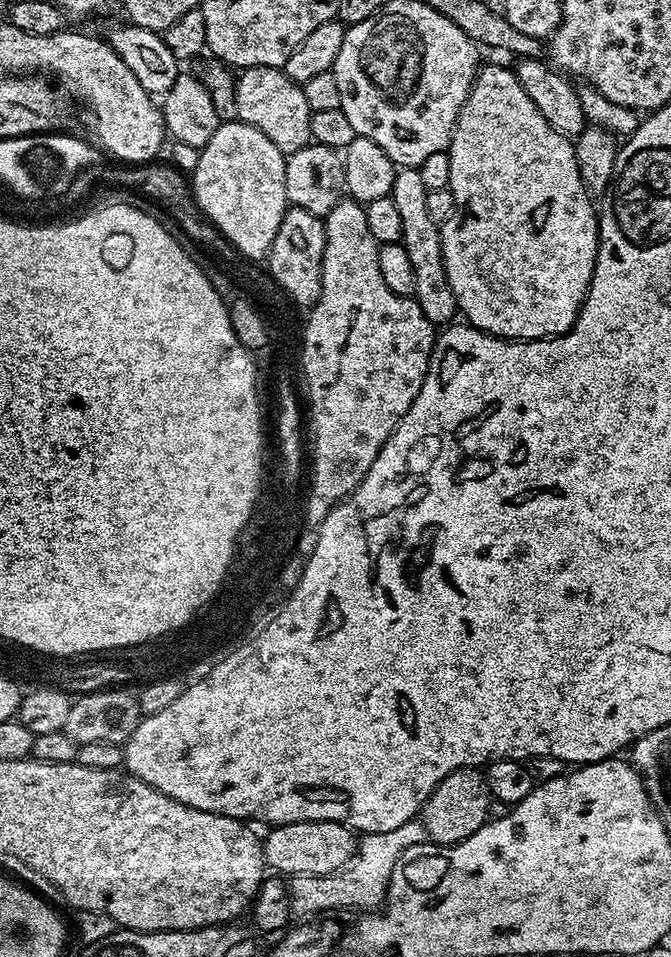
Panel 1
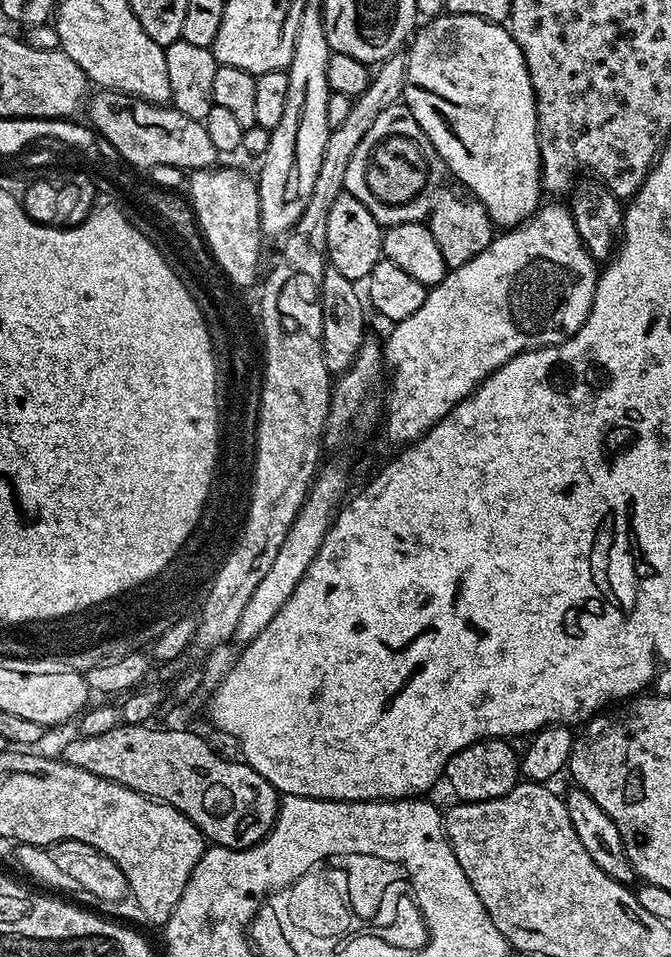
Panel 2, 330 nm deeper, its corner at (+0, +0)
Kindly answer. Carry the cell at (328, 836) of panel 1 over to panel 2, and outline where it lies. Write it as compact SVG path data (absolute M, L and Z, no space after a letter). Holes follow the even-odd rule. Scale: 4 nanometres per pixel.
M120 722L116 728L106 734L94 737L80 736L65 746L62 758L70 766L90 770L98 778L106 778L148 796L151 800L160 800L174 806L204 835L205 841L221 848L252 848L270 834L280 812L281 793L276 791L258 770L249 764L236 760L223 760L196 732L187 732L184 728L152 728L148 724L125 724Z

